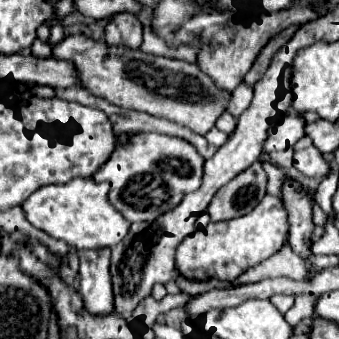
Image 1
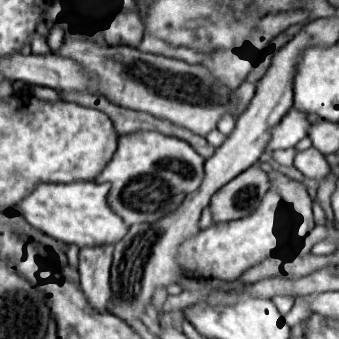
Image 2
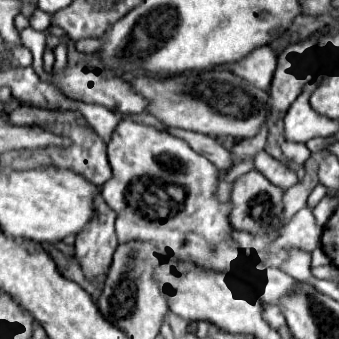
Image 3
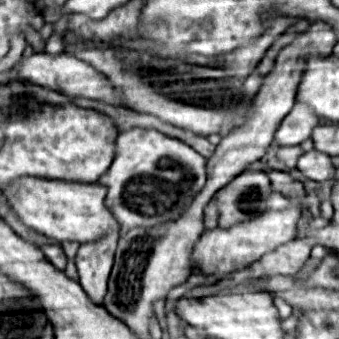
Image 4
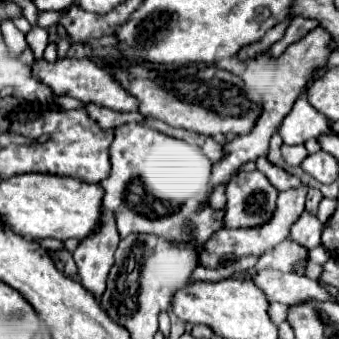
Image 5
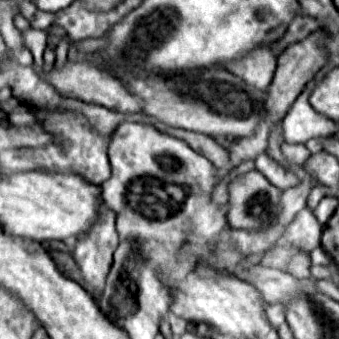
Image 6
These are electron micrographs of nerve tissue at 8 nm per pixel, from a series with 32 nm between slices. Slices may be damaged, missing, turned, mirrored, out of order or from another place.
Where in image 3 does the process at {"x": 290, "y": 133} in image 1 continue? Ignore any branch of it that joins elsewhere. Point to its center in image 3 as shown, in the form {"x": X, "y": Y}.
{"x": 302, "y": 123}

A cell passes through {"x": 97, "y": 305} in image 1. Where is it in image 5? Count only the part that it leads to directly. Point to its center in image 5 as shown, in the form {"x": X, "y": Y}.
{"x": 95, "y": 256}

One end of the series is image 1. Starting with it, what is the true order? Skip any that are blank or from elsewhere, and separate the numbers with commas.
1, 2, 4, 5, 6, 3

